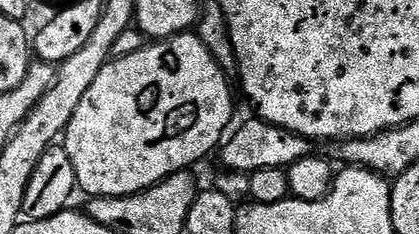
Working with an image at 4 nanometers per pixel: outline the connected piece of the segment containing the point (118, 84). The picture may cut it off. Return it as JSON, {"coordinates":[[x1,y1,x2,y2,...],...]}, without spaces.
{"coordinates":[[194,32,175,34,173,38,153,41,145,45,143,50,134,52,134,56,108,61,102,72,98,72,94,84,90,84,86,96,82,96,82,104,78,104,68,129,62,135,63,148,70,156,70,164,74,164,77,187,81,191,85,190,92,198,125,198,128,194,137,194,150,189,151,186,157,186,161,180,176,174,179,170,195,167,195,162,202,161,212,149,215,151,225,141,233,125,232,86,228,83,228,78,229,75,220,67,218,60,214,60,210,48,206,48,206,44,202,44,202,40]]}

